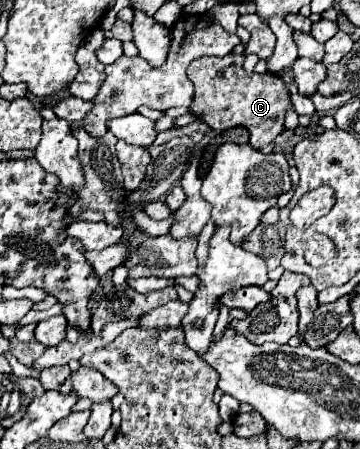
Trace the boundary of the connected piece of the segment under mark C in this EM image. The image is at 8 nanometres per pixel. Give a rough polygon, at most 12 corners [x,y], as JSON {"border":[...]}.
{"border":[[244,55],[188,65],[190,111],[210,129],[244,125],[252,147],[284,131],[288,87],[246,73]]}

